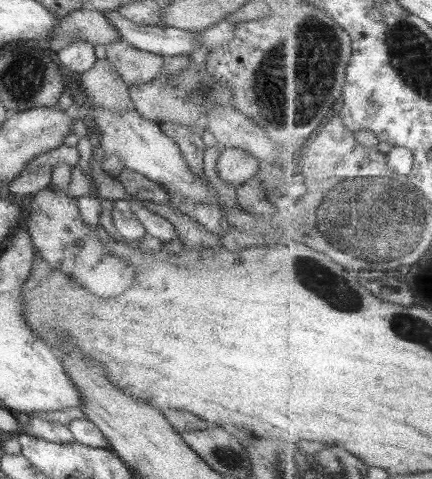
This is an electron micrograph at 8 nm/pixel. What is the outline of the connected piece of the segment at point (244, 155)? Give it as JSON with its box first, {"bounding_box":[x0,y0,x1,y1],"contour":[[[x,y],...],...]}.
{"bounding_box":[215,147,260,188],"contour":[[[225,147],[220,150],[215,170],[220,179],[237,188],[244,182],[253,181],[260,166],[259,160],[246,150]]]}

